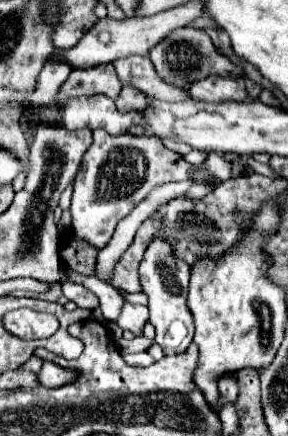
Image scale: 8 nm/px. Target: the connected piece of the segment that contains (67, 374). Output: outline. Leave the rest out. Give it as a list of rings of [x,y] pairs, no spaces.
[[[45,360],[41,372],[37,374],[37,380],[45,388],[57,388],[61,384],[67,384],[67,380],[73,380],[73,370],[65,370],[65,368]]]

